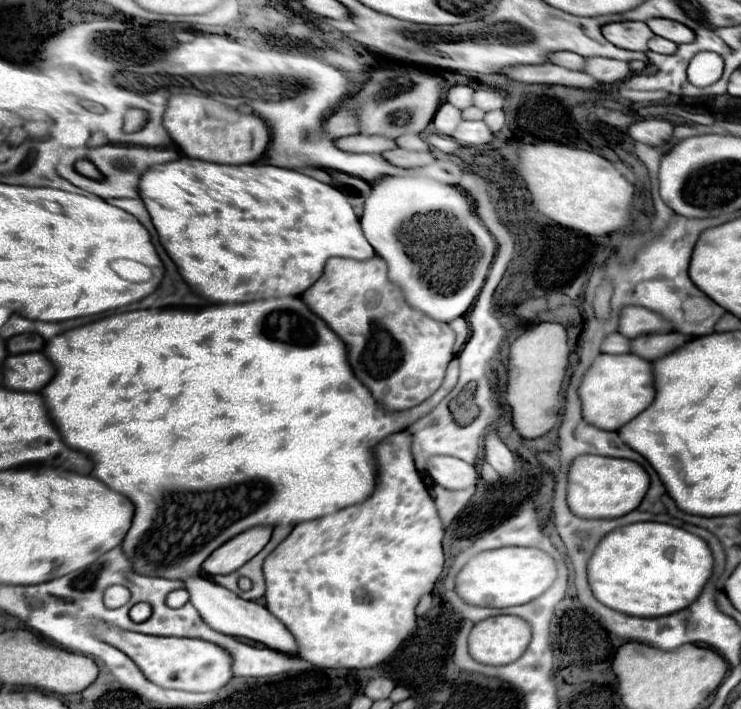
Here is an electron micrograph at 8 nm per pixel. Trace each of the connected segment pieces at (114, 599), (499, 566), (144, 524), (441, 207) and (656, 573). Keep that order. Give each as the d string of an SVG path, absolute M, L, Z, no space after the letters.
M109 586L103 594L103 602L107 608L119 608L129 602L129 590L125 586Z
M497 548L473 556L455 578L457 596L471 606L509 608L541 596L557 578L555 560L539 548Z
M297 296L257 300L257 302L247 302L247 304L213 304L205 308L121 312L121 314L107 316L97 322L67 330L59 336L53 336L51 340L45 342L43 354L57 368L53 380L39 392L43 400L47 402L45 404L47 412L51 414L51 420L57 432L61 434L63 442L73 450L85 452L93 460L95 464L93 476L97 476L109 488L127 496L133 502L135 518L133 518L131 530L125 536L123 550L133 560L135 572L147 574L147 576L163 576L163 578L175 578L175 580L197 576L201 574L203 560L215 548L219 548L223 542L227 542L229 538L233 538L235 534L247 528L253 528L259 524L279 526L283 522L295 526L297 522L321 518L325 514L331 514L335 510L361 502L373 492L373 486L375 486L373 446L379 444L383 438L387 438L387 434L403 430L415 418L421 418L429 412L429 410L407 410L407 412L393 412L393 414L383 412L383 408L375 404L375 398L371 396L371 392L367 392L367 388L363 388L363 384L359 384L359 380L351 376L351 368L347 368L347 354L343 352L343 344L339 344L339 336L335 336L327 328L327 324L323 324L323 320L319 320L309 308L305 308L303 300Z
M385 176L377 180L365 202L361 226L375 254L385 260L387 276L401 288L405 302L439 322L451 322L471 308L485 282L497 246L463 192L451 184L423 176Z
M635 522L609 532L597 544L587 564L587 580L601 604L629 616L655 618L687 608L711 570L713 556L703 538L671 524Z

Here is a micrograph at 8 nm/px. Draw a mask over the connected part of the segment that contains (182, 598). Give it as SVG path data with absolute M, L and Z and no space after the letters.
M173 590L173 592L167 594L167 604L169 604L169 608L179 608L179 606L183 606L187 600L189 600L187 590Z

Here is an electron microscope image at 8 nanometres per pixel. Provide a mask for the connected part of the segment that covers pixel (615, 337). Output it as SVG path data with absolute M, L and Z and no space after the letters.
M609 334L601 342L601 352L605 354L627 354L627 340L625 336L619 334Z

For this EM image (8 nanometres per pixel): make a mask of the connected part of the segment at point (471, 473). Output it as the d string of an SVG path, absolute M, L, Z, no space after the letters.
M431 456L427 462L429 476L449 490L461 490L477 484L477 470L473 464L467 464L453 456Z

